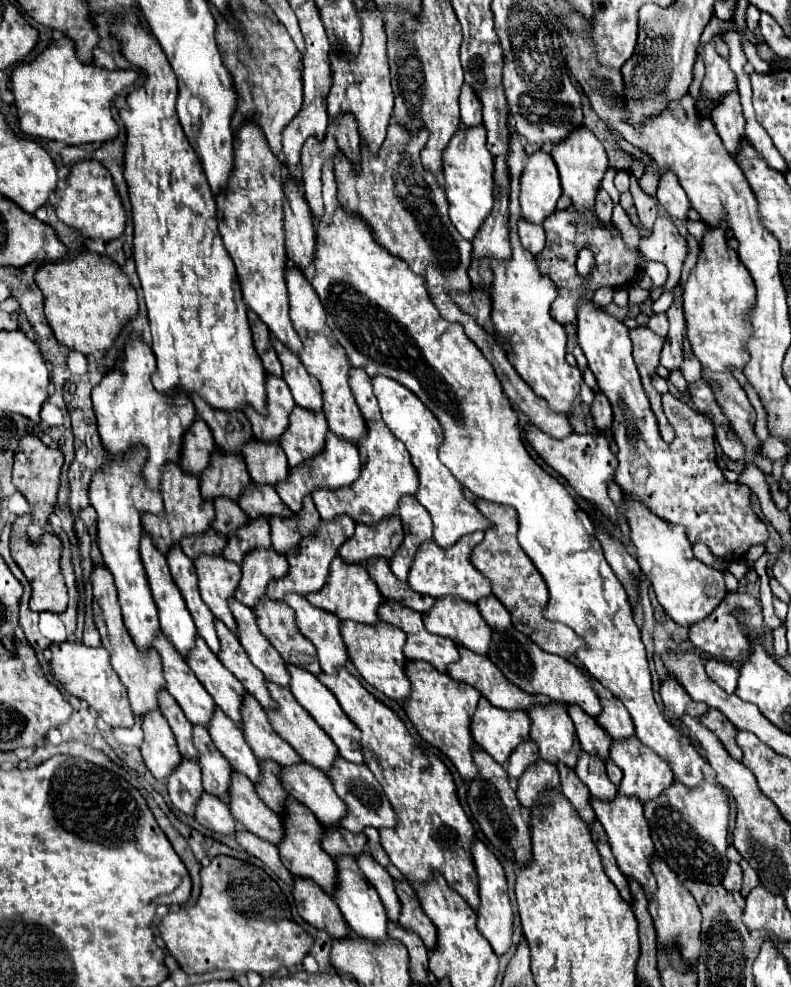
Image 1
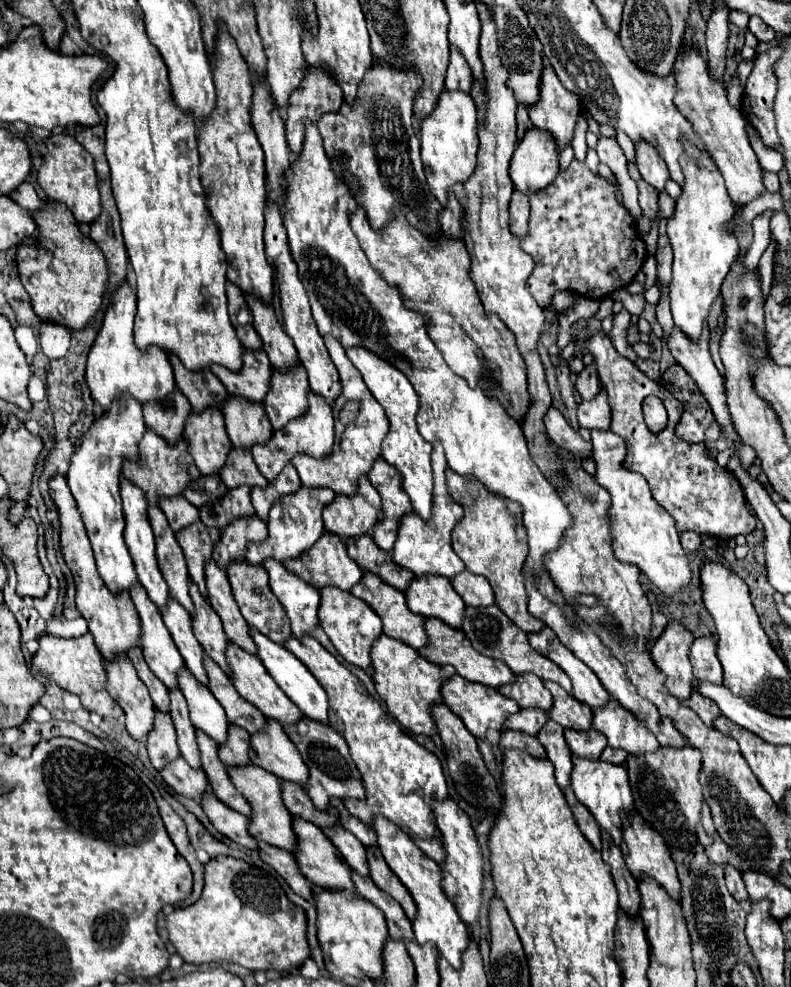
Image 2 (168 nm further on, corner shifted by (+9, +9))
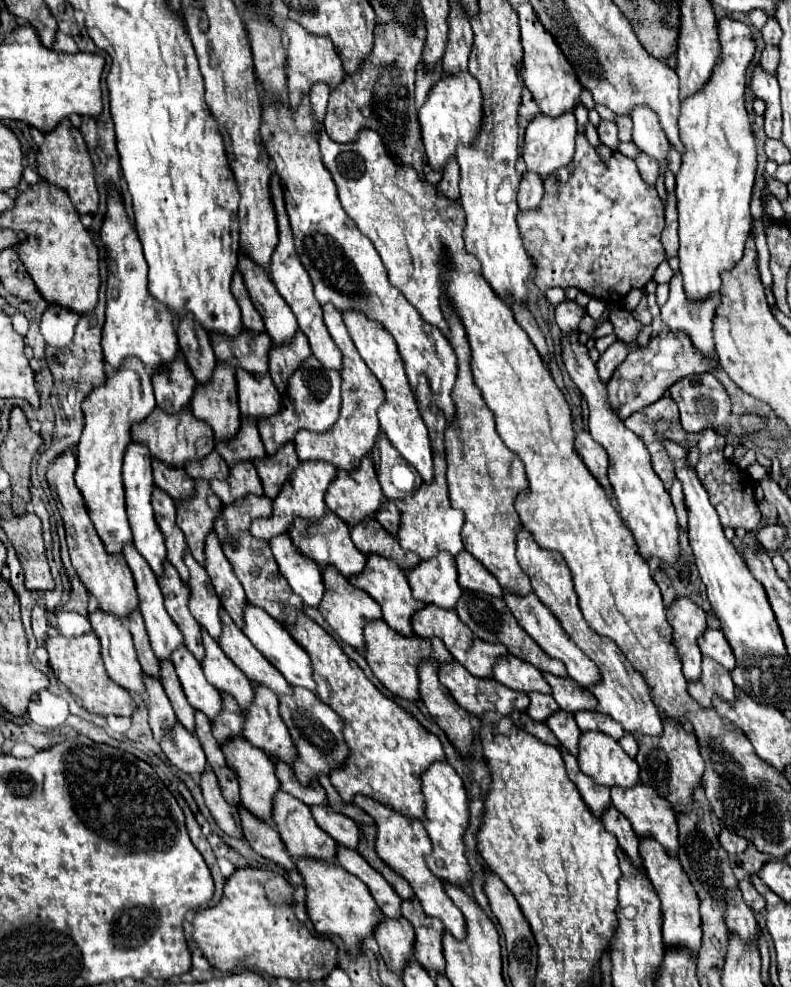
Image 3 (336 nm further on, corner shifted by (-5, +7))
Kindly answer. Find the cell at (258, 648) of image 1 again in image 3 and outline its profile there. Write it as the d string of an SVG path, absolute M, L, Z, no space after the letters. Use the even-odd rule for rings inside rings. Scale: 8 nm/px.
M211 532L211 538L207 538L207 566L205 566L211 584L223 604L223 608L227 610L227 614L233 618L233 622L239 628L245 628L245 620L243 620L243 612L245 612L245 592L231 568L231 564L227 562L219 540L215 538L215 534Z

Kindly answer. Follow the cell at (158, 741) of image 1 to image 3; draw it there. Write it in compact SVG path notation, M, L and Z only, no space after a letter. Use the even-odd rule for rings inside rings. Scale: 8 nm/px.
M101 610L89 614L89 620L91 620L91 626L93 626L93 632L99 636L101 640L101 654L103 654L103 660L105 660L105 668L107 668L107 674L111 676L113 682L117 682L119 686L123 686L125 690L129 690L135 698L141 698L147 702L147 688L145 688L145 676L143 676L143 668L137 660L137 652L135 652L135 646L133 646L133 638L131 638L131 632L127 628L125 622L119 622L119 618L111 616L111 614L103 614Z

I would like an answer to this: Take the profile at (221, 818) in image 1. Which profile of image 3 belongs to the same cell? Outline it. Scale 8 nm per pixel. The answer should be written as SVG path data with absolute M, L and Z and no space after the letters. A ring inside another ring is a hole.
M179 724L175 726L173 734L169 734L161 742L161 748L169 762L185 774L199 778L207 768L207 758L203 754L203 748L199 746L199 740L195 738L195 734L187 734L187 730L183 730L183 726Z

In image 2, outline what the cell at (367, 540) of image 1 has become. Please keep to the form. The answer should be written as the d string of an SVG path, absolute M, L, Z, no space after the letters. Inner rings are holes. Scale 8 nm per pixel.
M365 478L361 480L361 484L357 484L357 496L335 496L333 504L325 508L325 530L341 538L367 534L371 526L379 520L379 516L381 516L381 498L377 490L371 486L371 482Z

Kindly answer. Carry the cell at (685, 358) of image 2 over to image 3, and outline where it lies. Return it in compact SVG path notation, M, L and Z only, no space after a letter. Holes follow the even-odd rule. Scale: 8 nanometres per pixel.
M673 276L669 284L671 284L671 292L669 292L669 300L661 306L661 320L669 326L669 330L685 332L701 354L705 356L715 354L713 320L721 304L721 296L715 294L715 298L707 298L707 304L699 306L699 310L691 310L683 294L681 276Z

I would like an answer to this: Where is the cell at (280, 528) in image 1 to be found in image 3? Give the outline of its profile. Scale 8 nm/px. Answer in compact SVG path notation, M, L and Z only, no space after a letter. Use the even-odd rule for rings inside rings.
M289 442L285 450L279 450L279 458L267 456L267 462L255 462L257 474L261 476L261 482L263 482L265 496L273 500L281 492L283 482L289 480L289 476L295 472L299 464L301 462L299 462L293 442Z

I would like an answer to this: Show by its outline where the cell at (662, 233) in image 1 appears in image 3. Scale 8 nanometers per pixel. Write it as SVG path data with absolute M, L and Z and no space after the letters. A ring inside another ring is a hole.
M639 152L637 154L637 168L639 168L639 174L641 174L643 182L647 186L655 188L657 178L659 178L659 164L657 162L651 162L651 158L647 158L647 154Z

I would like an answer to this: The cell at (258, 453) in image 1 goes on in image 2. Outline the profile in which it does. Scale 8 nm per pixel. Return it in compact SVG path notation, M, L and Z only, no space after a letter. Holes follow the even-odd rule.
M229 396L229 404L223 408L223 416L227 434L235 448L251 448L253 444L263 444L271 438L271 424L265 416L263 404L245 404L245 400L233 400L233 396Z

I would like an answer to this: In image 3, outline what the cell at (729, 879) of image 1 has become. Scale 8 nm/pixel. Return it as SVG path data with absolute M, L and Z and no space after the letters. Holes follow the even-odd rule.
M727 828L721 830L719 842L721 842L721 846L727 850L727 854L741 854L741 852L747 848L747 844L749 844L745 838L739 838L737 834L733 834L733 832L727 830Z

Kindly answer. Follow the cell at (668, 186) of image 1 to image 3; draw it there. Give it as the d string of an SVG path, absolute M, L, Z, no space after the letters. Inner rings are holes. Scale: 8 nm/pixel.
M639 108L635 110L635 114L631 116L633 120L633 142L651 158L655 158L663 170L669 170L669 162L667 162L667 154L671 150L663 130L659 130L659 120L655 118L655 114L651 114L651 110L647 108Z

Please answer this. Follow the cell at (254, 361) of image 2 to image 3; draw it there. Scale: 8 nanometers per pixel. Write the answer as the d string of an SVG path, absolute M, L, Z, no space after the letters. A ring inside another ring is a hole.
M243 330L237 342L229 338L211 338L211 344L217 360L223 364L243 368L255 376L269 372L269 350L273 346L269 334L251 334Z

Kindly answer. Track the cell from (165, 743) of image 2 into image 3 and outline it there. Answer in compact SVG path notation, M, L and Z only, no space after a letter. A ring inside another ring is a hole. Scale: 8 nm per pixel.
M147 678L147 694L149 694L149 726L157 742L161 742L177 724L173 706L163 690L163 684L155 678Z

